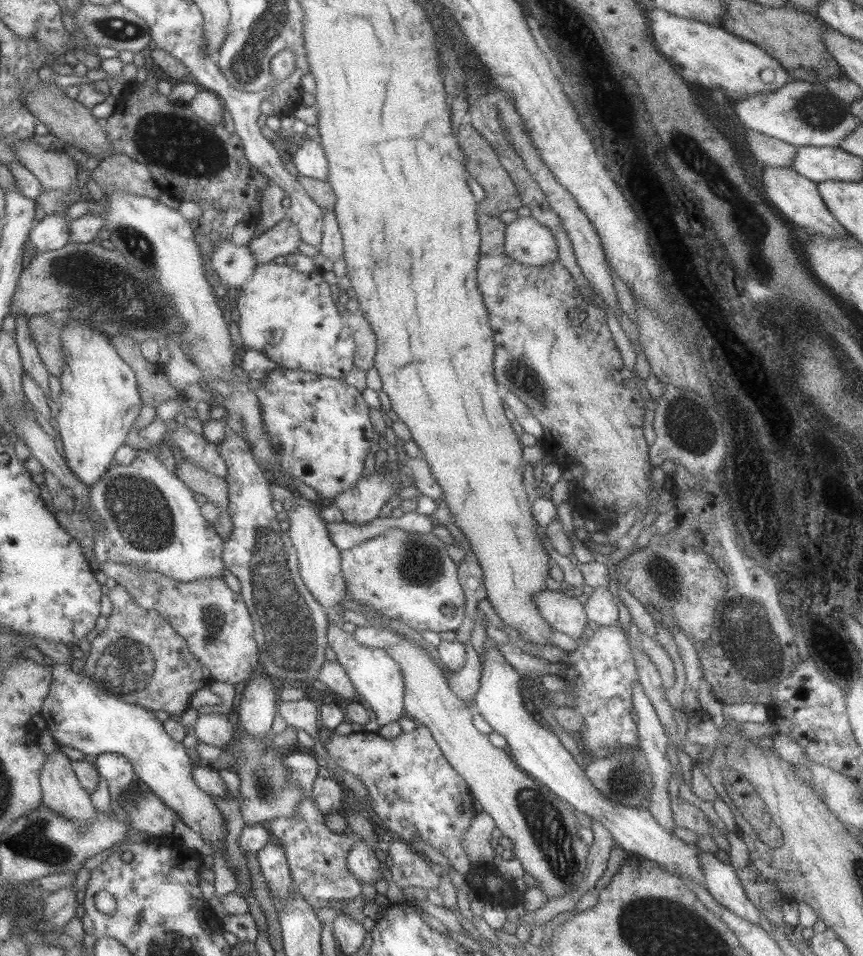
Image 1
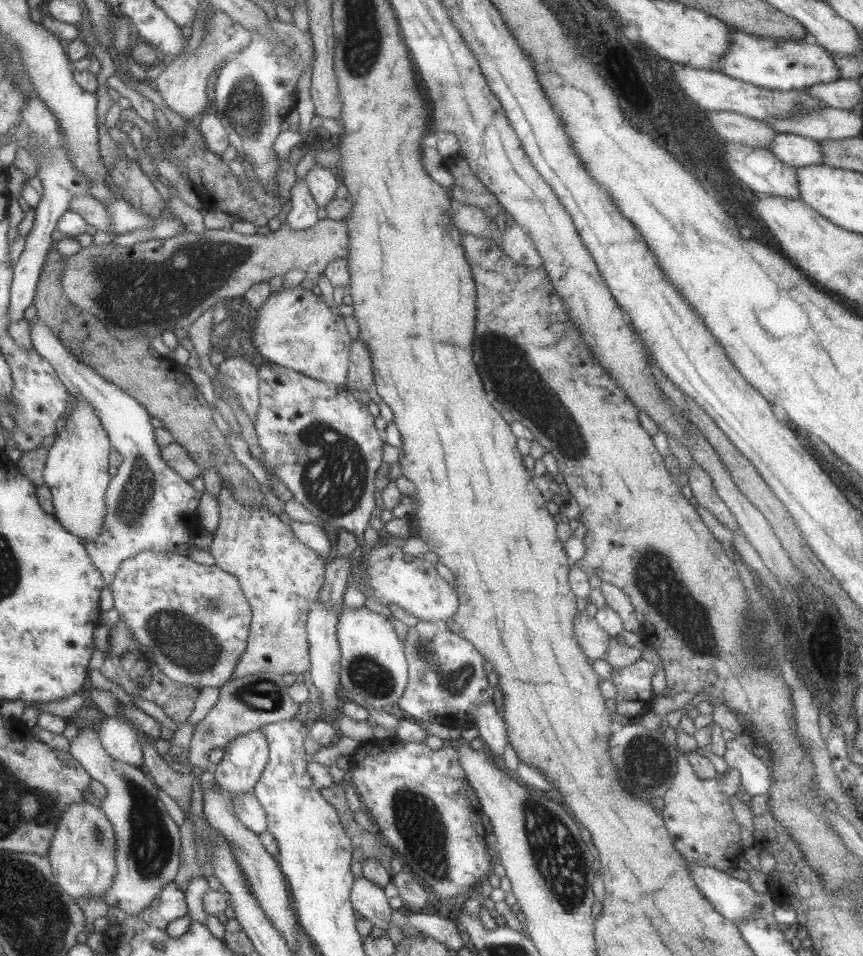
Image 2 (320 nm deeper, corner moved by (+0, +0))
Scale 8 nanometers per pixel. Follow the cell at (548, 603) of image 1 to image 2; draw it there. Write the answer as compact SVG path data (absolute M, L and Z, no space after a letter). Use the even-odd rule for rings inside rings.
M583 611L575 617L574 635L581 652L590 662L605 658L610 636Z

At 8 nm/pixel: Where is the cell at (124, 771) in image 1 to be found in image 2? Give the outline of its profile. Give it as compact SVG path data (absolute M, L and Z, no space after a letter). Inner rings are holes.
M106 717L97 729L107 754L121 762L142 768L142 742L138 729L115 717Z

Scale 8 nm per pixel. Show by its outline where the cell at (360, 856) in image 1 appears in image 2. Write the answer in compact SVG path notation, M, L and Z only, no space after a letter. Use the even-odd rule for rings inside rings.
M358 877L353 881L350 901L358 918L368 920L372 926L387 932L391 922L391 911L383 889L366 878Z

